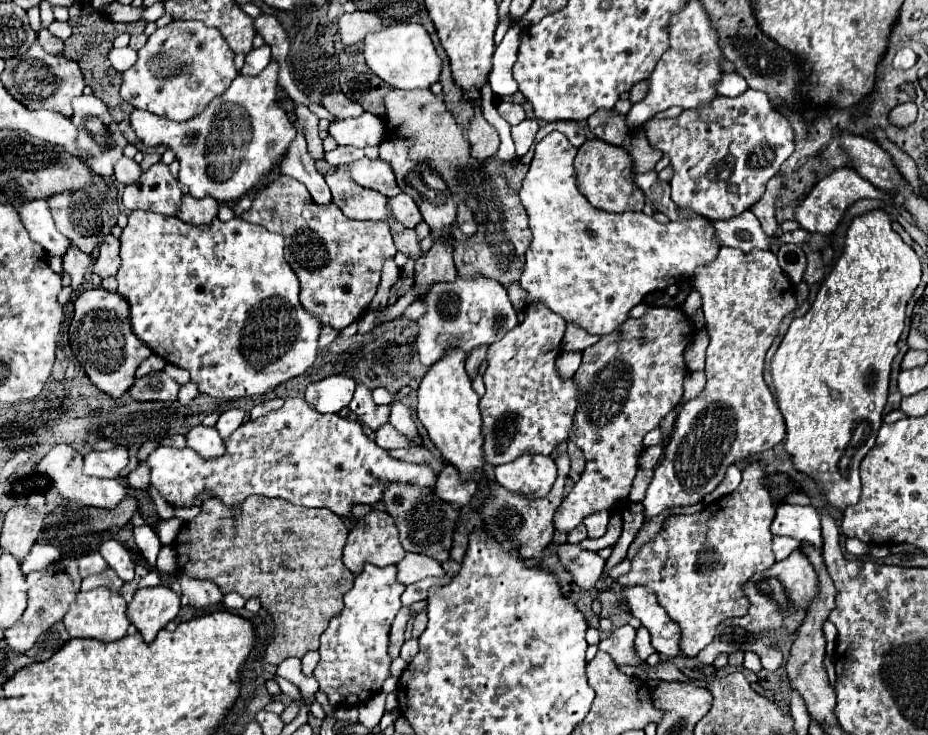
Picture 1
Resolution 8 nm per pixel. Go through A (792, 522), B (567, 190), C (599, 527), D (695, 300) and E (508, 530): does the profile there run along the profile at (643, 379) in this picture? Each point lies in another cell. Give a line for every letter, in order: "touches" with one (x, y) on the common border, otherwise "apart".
A: apart
B: touches (615, 329)
C: touches (596, 512)
D: touches (685, 313)
E: touches (555, 512)

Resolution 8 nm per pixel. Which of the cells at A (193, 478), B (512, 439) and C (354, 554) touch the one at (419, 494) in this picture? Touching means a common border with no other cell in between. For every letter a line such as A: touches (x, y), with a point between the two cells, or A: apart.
A: touches (405, 483)
B: apart
C: touches (397, 530)

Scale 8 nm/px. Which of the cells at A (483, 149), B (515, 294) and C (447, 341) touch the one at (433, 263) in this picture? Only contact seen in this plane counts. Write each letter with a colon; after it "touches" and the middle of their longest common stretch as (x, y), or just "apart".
A: apart
B: apart
C: touches (438, 282)

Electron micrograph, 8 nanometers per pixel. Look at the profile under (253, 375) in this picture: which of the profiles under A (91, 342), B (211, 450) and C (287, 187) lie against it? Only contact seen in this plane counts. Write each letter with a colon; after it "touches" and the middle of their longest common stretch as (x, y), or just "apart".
A: touches (131, 323)
B: apart
C: touches (289, 266)

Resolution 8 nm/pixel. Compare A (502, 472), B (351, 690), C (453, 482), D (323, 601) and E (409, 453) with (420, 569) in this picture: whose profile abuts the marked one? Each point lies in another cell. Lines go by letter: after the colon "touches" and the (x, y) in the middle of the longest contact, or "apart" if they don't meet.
A: apart
B: touches (397, 577)
C: apart
D: apart
E: apart

